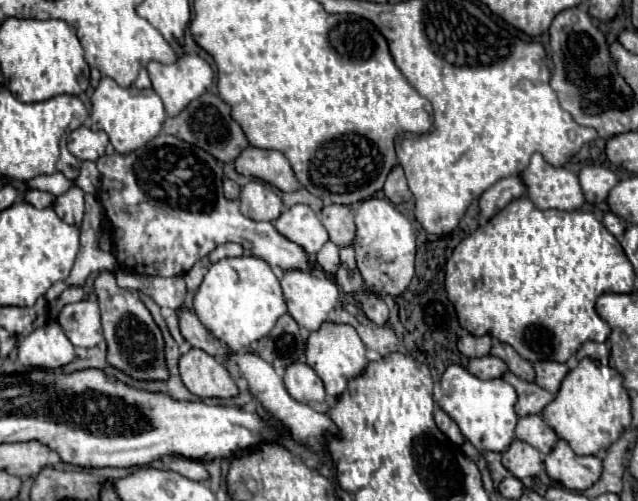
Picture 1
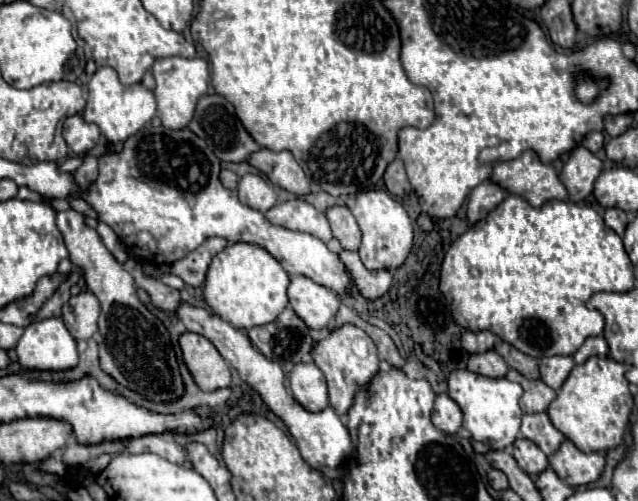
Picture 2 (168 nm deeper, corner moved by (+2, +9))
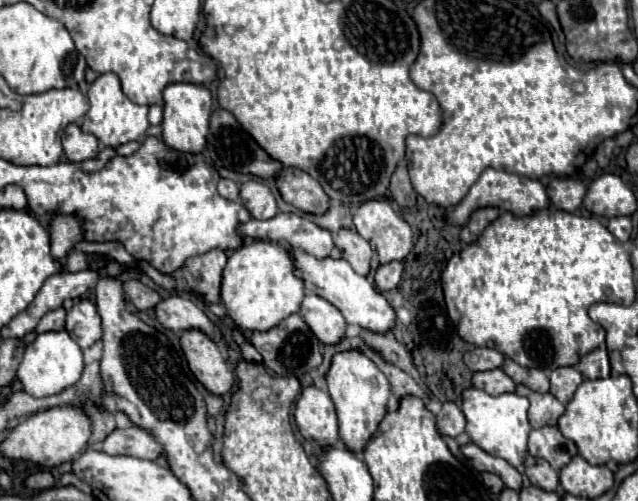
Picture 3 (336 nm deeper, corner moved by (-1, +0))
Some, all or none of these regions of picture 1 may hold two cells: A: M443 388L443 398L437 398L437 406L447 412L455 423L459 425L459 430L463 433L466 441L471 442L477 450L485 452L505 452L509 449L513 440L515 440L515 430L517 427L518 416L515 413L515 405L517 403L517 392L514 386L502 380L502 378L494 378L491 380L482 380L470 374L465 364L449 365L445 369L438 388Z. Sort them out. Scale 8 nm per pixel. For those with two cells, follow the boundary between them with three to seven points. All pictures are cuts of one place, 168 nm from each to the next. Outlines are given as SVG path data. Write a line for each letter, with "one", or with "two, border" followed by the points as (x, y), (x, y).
A: one

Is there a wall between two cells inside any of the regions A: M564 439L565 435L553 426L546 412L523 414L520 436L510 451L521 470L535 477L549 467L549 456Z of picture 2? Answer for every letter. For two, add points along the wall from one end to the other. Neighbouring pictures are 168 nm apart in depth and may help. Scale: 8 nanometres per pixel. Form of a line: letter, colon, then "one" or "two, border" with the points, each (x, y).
A: two, border (520, 436), (528, 438), (547, 458)

